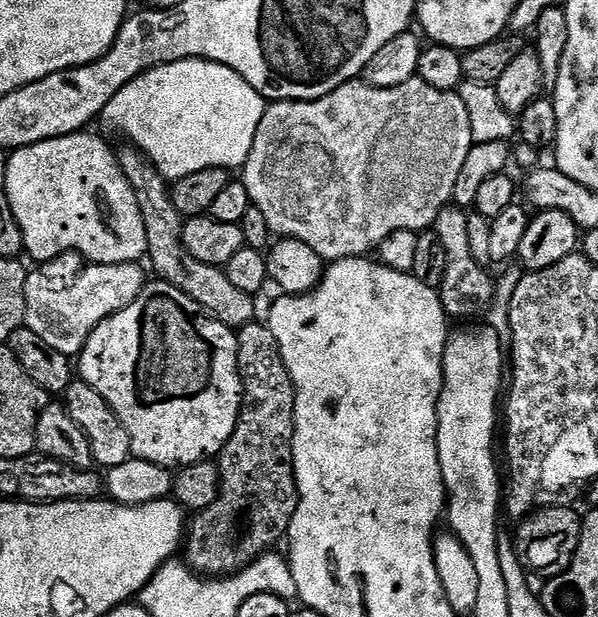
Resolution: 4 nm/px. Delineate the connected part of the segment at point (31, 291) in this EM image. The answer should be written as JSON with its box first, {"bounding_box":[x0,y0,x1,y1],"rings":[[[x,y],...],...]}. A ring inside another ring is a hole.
{"bounding_box":[26,263,146,358],"rings":[[[89,263],[65,288],[43,288],[36,274],[29,275],[26,282],[26,327],[34,330],[46,346],[54,346],[70,358],[79,357],[92,331],[106,318],[126,310],[142,294],[146,283],[139,263],[93,264]]]}

